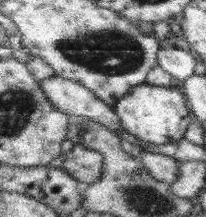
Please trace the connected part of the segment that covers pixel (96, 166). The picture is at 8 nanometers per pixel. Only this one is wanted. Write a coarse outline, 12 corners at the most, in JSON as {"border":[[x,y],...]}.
{"border":[[75,144],[61,168],[77,181],[101,178],[104,156]]}

